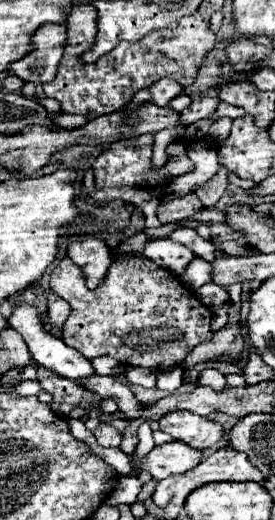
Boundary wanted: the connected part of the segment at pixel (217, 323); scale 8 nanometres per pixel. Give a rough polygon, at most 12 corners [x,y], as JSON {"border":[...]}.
{"border":[[231,301],[213,313],[211,329],[219,331],[229,321]]}

